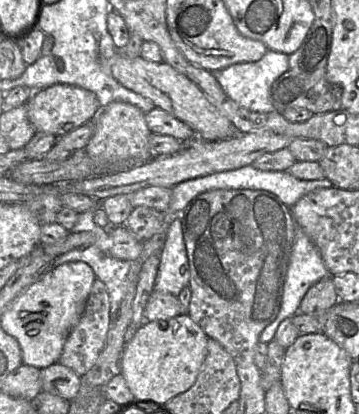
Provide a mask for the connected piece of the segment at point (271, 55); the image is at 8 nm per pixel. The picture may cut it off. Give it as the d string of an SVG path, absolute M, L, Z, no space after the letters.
M268 49L259 61L237 63L225 69L210 72L224 92L238 105L254 112L269 113L275 111L270 100L270 88L273 82L288 70L289 55Z

